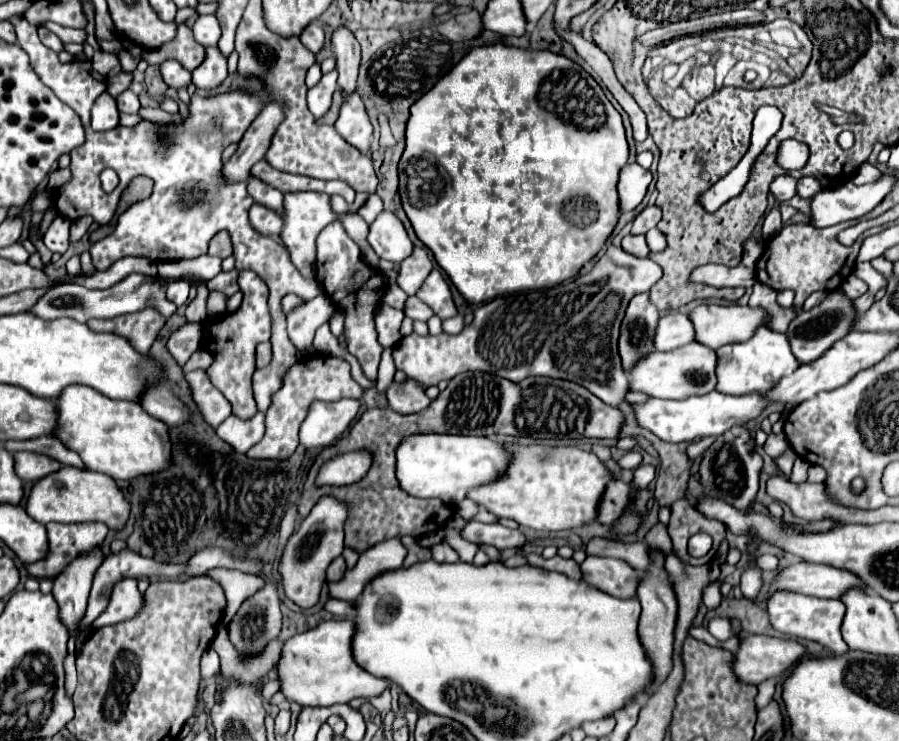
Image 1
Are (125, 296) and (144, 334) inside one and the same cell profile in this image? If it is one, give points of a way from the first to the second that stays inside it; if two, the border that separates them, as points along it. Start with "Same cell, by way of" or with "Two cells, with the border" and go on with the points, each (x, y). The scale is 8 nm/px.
Two cells, with the border (87, 323), (89, 319), (114, 319), (116, 316), (130, 315), (131, 313), (142, 311), (145, 307), (154, 307), (167, 319)

